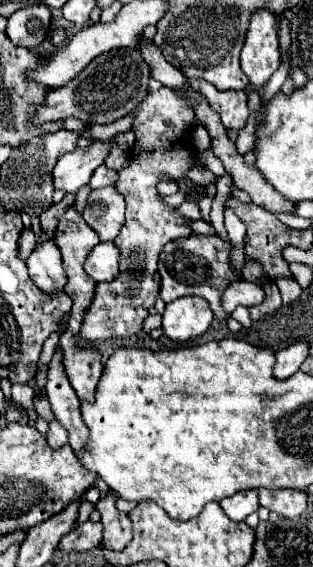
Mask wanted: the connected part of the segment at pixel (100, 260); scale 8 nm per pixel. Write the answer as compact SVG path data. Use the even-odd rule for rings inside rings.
M98 243L88 255L84 271L96 283L112 281L114 275L118 275L118 247L114 247L112 243Z

